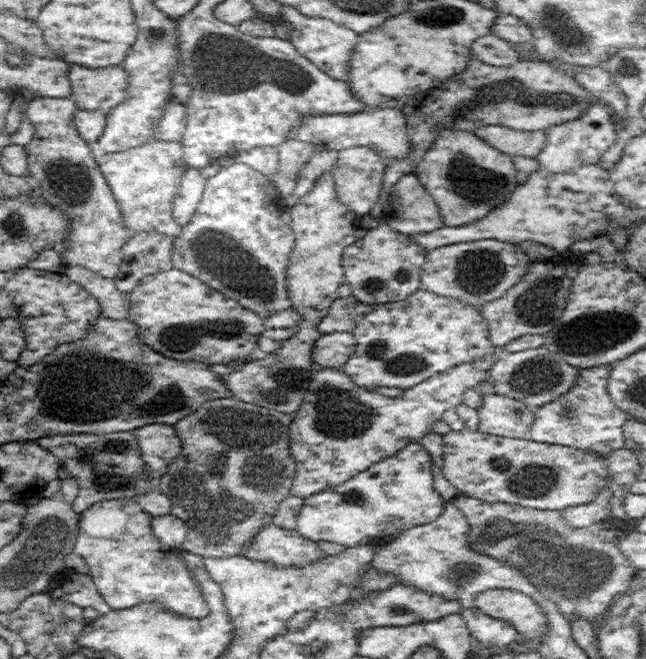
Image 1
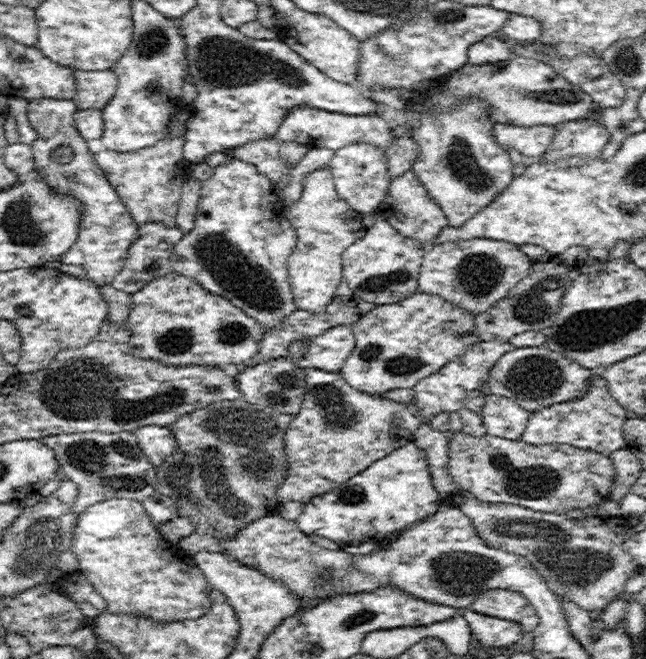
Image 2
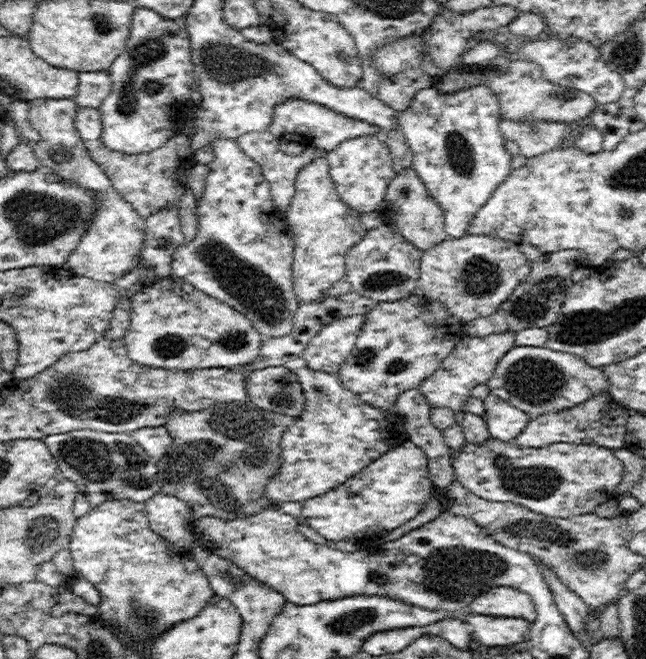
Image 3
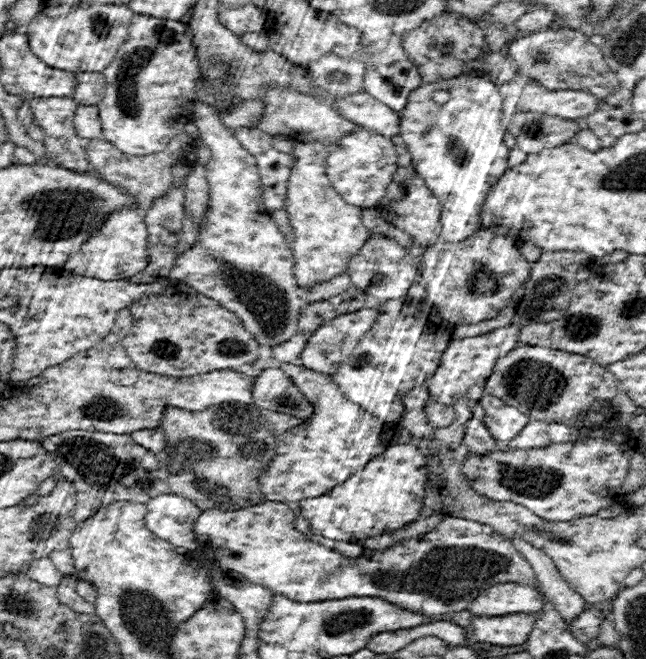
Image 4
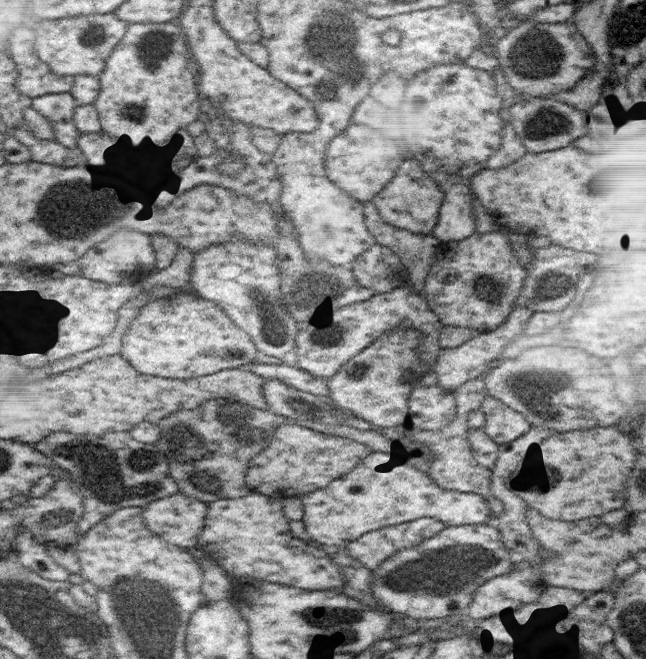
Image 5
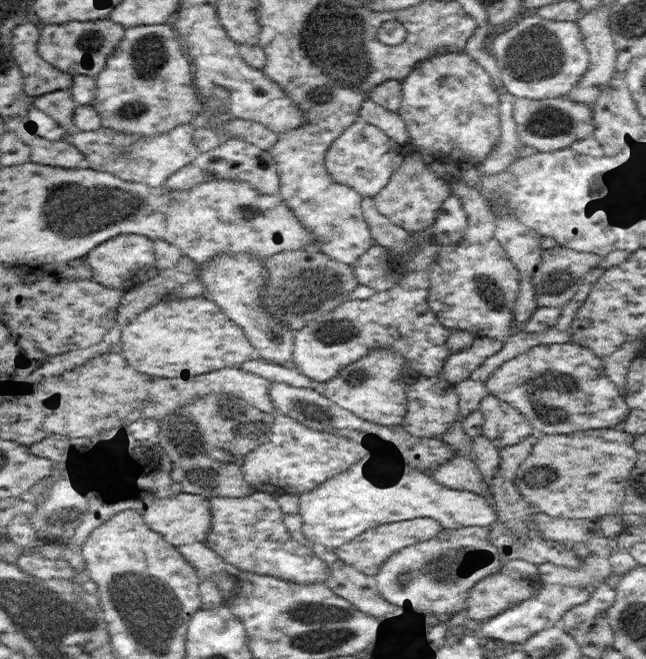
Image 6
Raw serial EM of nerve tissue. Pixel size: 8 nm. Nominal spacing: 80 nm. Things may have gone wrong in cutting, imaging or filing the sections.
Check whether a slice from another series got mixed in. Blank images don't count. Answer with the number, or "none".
none

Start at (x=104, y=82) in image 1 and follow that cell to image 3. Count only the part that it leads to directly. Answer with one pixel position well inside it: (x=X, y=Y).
(x=94, y=87)

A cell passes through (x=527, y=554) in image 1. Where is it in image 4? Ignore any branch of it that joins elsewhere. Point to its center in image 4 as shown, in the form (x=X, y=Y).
(x=593, y=555)

